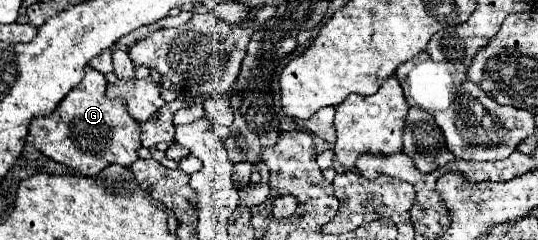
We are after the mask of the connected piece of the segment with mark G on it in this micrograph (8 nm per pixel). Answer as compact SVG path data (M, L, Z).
M86 66L86 74L66 98L46 118L32 118L30 136L34 146L48 158L62 162L84 176L98 176L112 164L132 166L138 160L142 128L136 118L128 114L122 98L110 100L106 96L106 78L102 72Z

